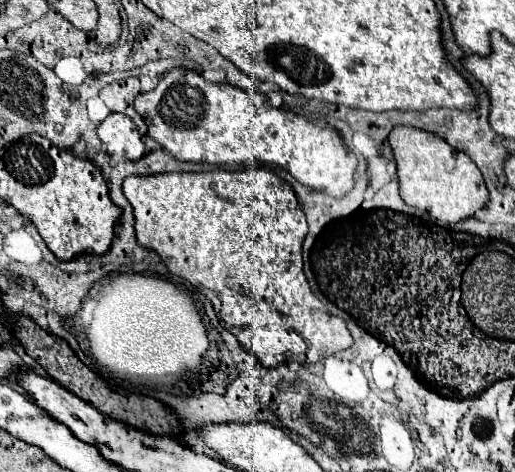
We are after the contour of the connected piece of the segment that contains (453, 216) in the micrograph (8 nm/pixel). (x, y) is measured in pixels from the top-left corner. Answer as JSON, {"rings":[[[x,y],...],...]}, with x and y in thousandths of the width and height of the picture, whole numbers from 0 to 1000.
{"rings":[[[771,265],[755,282],[755,307],[771,341],[775,409],[790,434],[814,439],[852,468],[887,472],[918,460],[950,426],[950,409],[926,350],[895,320],[883,320],[860,290],[806,273],[798,265]]]}

